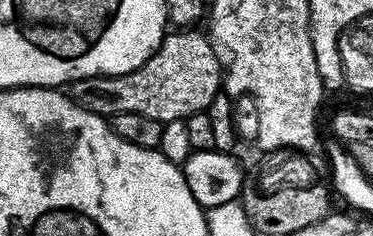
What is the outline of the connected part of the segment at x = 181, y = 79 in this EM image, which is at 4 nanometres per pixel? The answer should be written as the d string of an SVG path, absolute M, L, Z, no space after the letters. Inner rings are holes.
M193 28L167 32L158 49L136 71L107 77L85 77L71 81L70 98L80 107L104 118L136 111L148 119L185 121L193 113L209 110L212 99L224 85L224 65L215 42L205 32L194 33ZM215 49L215 50L214 50Z

